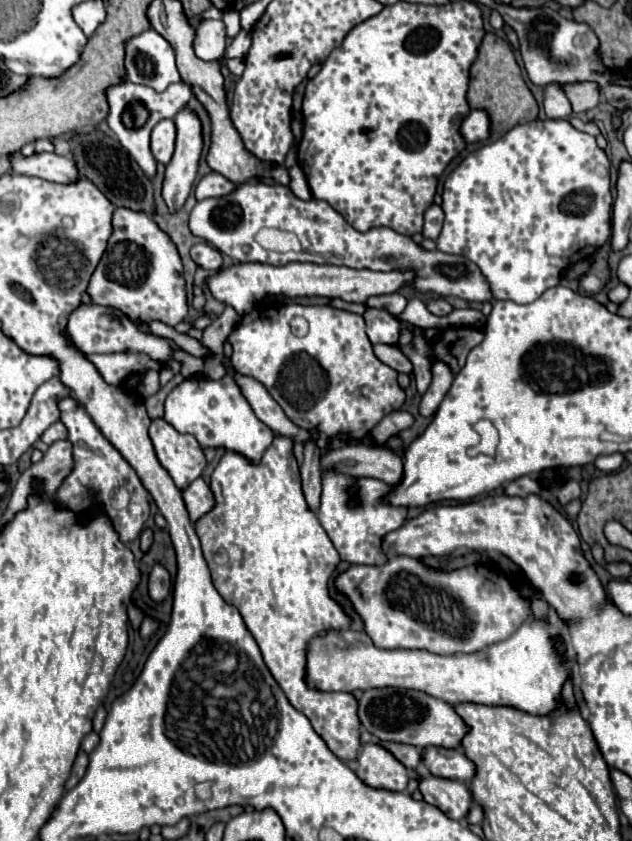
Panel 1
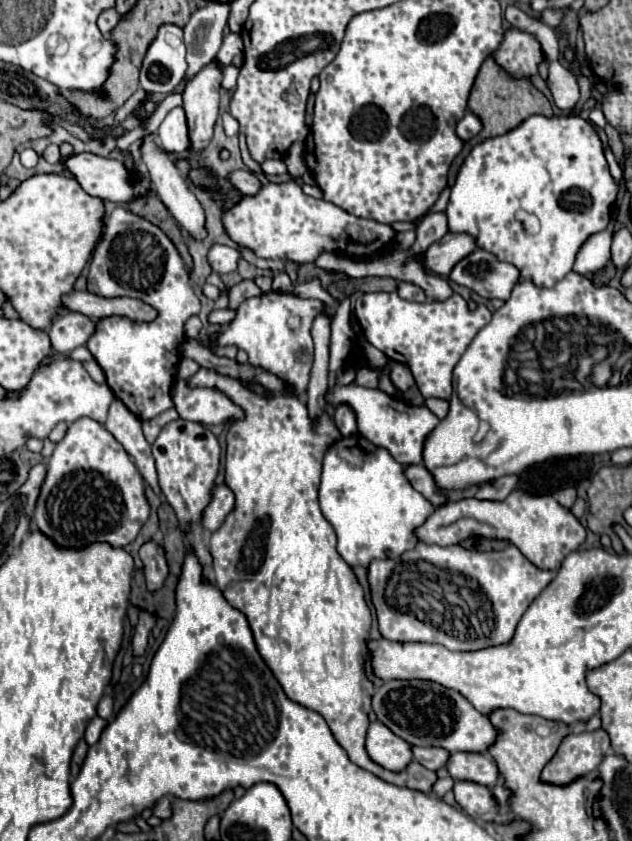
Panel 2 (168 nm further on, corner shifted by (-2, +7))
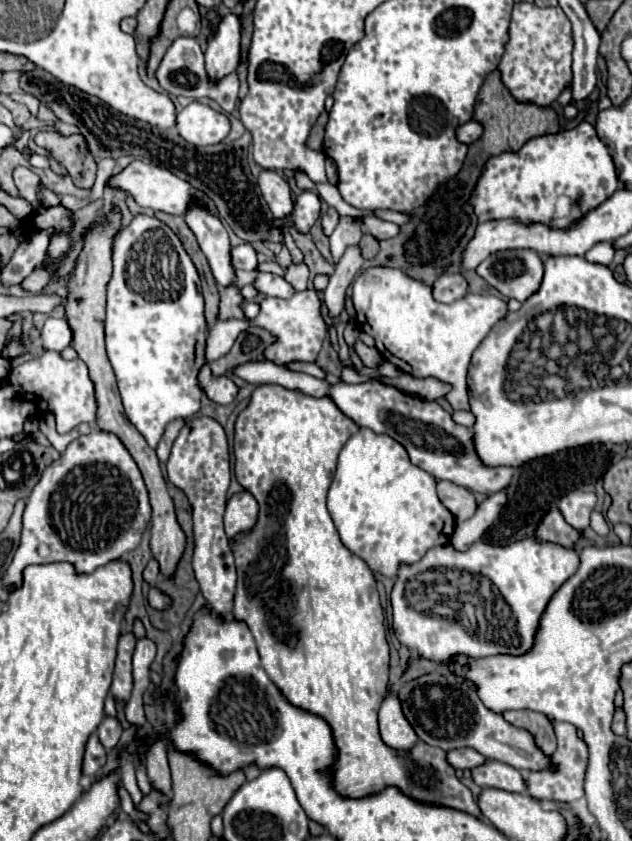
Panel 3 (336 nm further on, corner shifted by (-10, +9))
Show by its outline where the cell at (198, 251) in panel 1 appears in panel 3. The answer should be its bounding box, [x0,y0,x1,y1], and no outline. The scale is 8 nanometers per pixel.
[232,244,256,270]

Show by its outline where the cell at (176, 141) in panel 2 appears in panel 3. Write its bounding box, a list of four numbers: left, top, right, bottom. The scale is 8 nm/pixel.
[176,102,230,146]

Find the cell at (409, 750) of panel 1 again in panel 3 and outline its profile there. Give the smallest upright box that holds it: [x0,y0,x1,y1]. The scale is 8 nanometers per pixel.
[446,748,484,770]

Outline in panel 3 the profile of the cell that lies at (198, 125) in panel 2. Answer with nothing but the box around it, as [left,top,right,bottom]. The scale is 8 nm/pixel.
[206,14,240,80]

